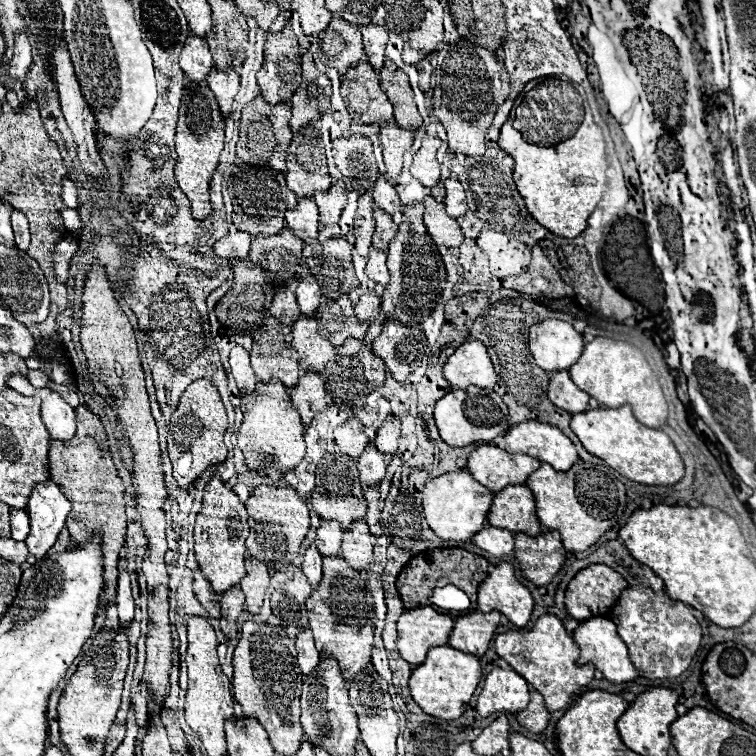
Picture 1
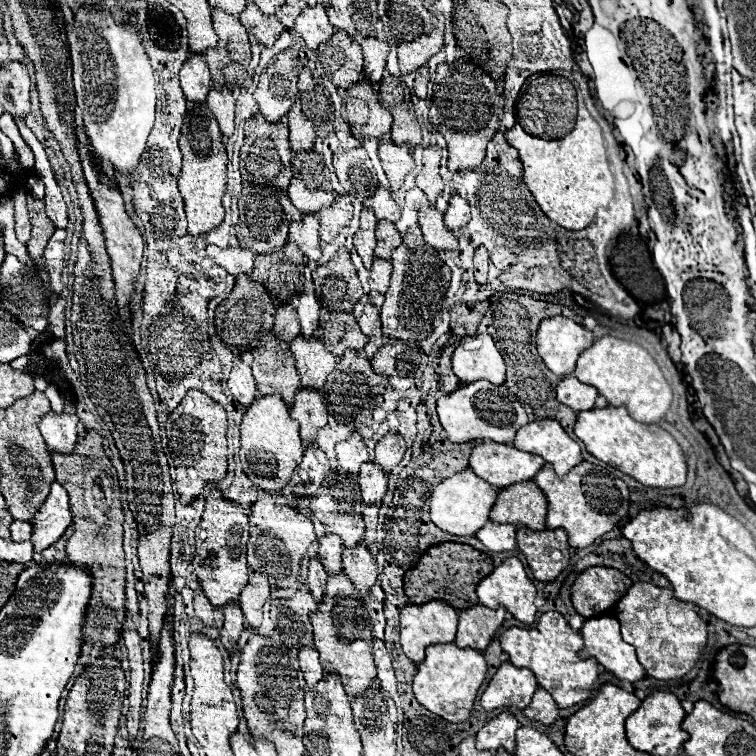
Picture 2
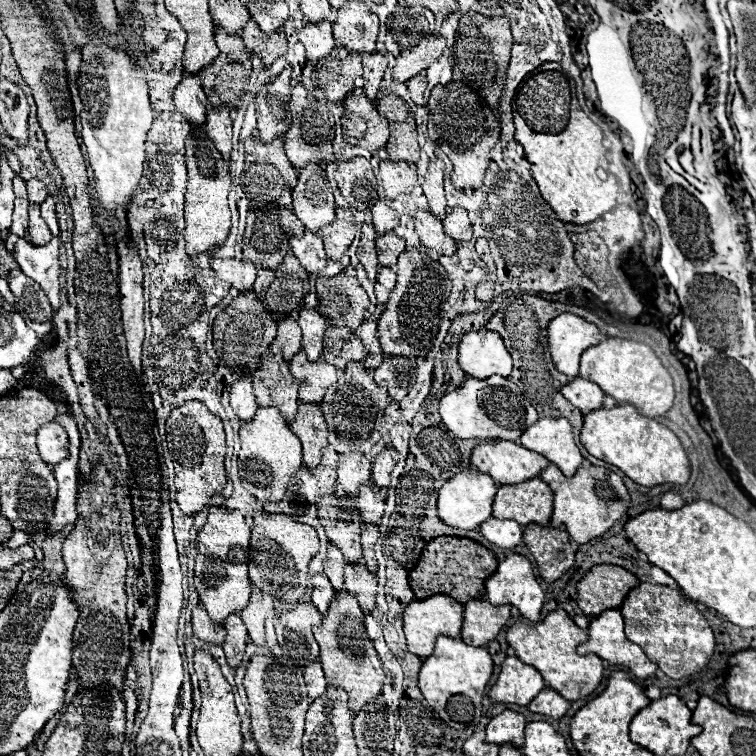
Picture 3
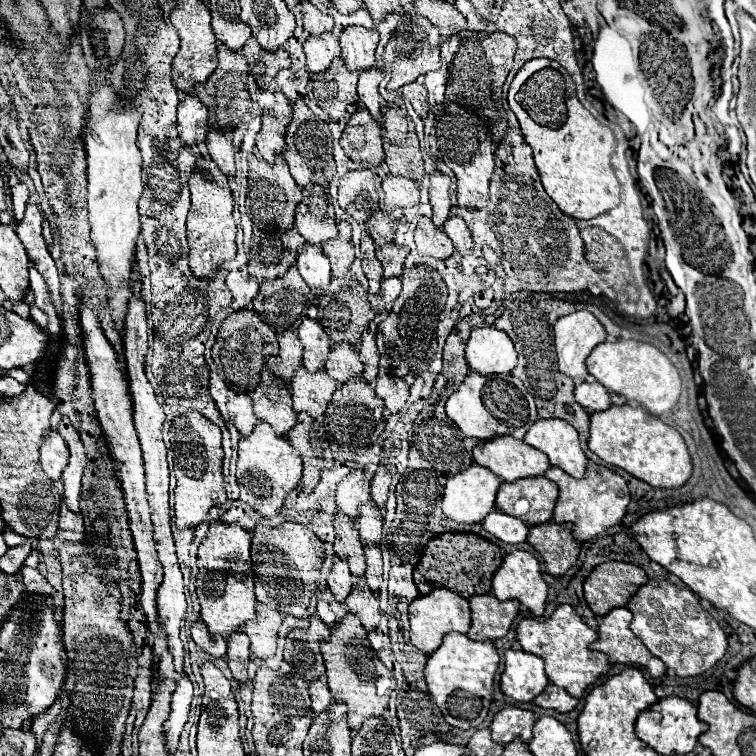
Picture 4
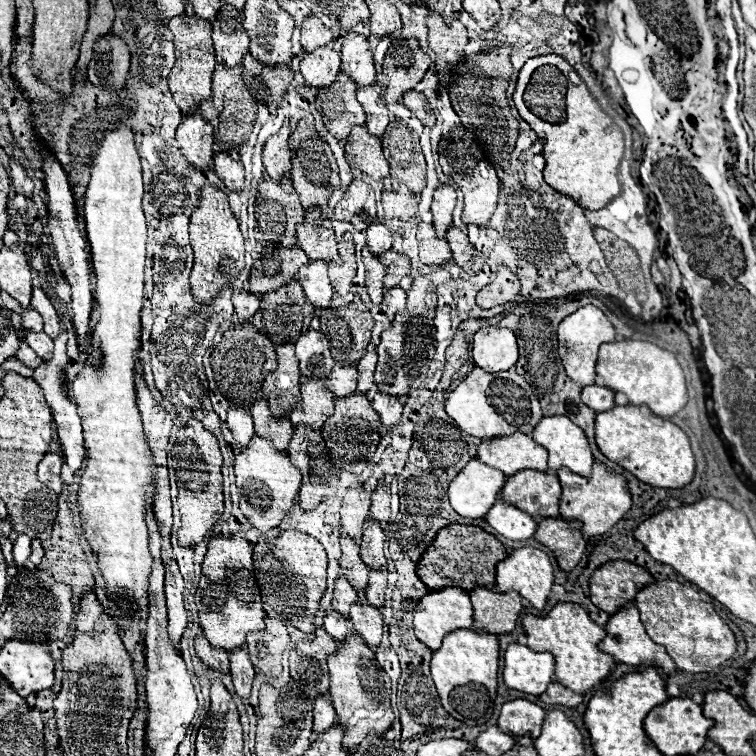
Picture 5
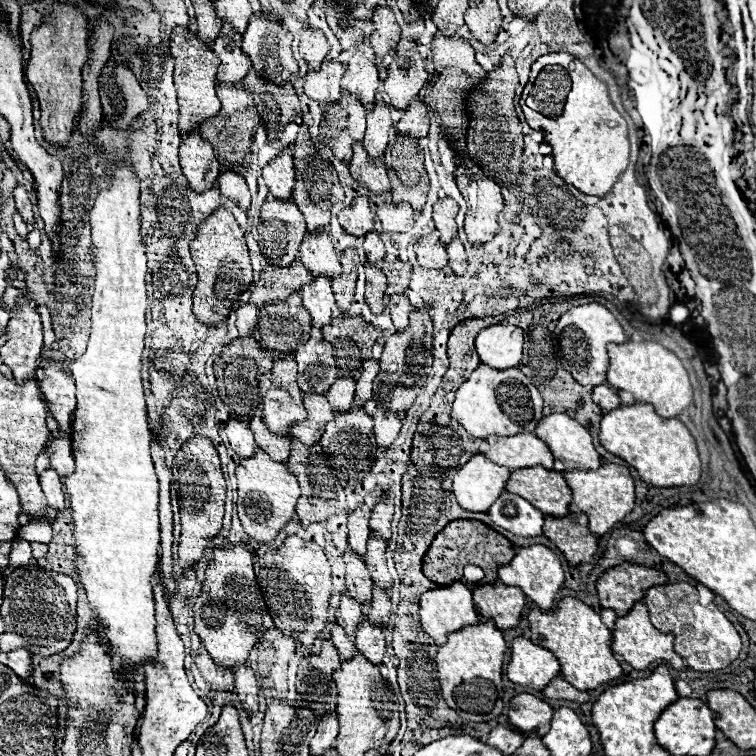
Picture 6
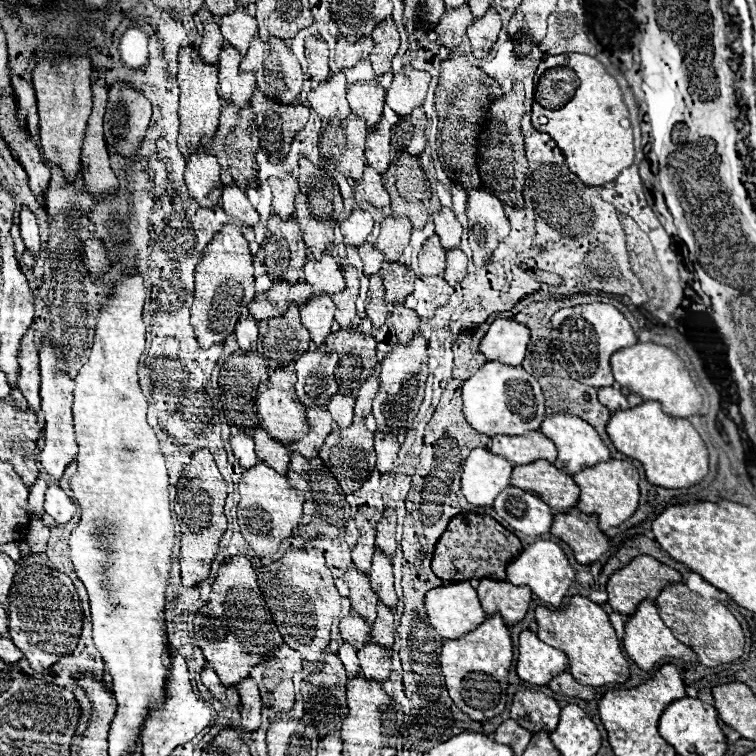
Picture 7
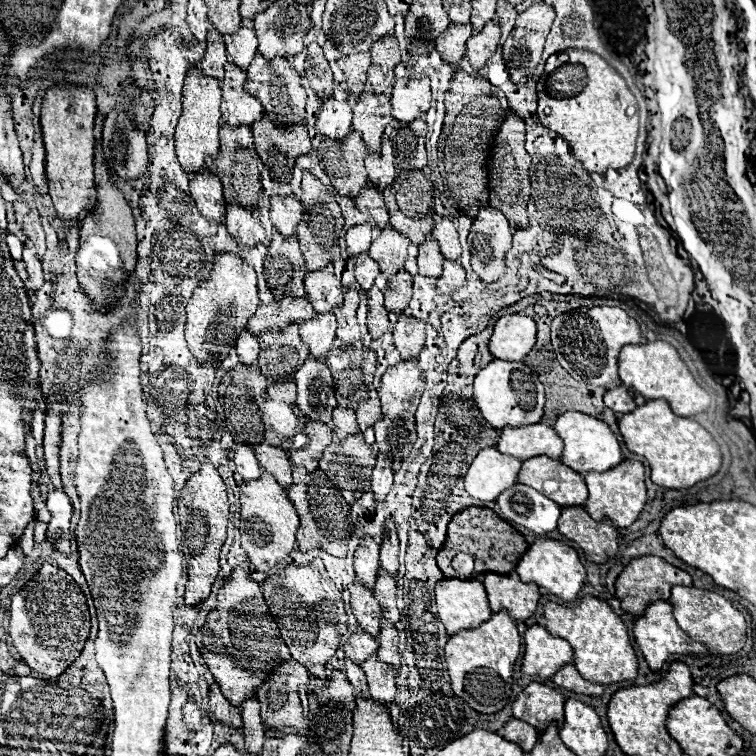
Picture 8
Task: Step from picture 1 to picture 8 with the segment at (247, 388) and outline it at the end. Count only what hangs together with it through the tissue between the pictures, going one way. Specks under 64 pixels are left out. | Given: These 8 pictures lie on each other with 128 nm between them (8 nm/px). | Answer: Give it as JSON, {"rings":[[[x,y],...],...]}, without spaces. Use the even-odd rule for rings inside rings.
{"rings":[[[238,446],[238,448],[236,448],[236,458],[234,458],[234,462],[236,462],[236,468],[238,468],[238,472],[242,474],[244,482],[252,482],[252,480],[258,480],[258,478],[260,478],[262,470],[260,470],[260,466],[258,466],[258,460],[256,460],[252,448],[248,448],[248,446]]]}

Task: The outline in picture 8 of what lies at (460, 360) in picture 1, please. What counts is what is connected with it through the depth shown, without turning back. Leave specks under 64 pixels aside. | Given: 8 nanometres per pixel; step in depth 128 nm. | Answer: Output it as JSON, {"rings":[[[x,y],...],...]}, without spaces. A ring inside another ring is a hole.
{"rings":[[[506,314],[496,320],[488,348],[494,358],[522,362],[536,344],[536,330],[536,322],[530,316]]]}

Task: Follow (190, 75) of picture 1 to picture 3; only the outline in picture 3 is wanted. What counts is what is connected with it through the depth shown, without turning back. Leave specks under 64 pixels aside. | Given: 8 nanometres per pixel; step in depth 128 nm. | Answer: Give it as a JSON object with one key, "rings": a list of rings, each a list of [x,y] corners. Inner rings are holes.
{"rings":[[[198,74],[182,78],[182,82],[174,90],[174,104],[190,124],[202,126],[206,122],[206,112],[210,102],[202,90]]]}

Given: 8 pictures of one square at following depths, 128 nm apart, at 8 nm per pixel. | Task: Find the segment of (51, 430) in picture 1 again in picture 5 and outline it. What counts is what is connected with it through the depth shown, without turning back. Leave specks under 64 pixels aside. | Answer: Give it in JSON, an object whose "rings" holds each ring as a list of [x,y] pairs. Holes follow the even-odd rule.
{"rings":[[[60,452],[46,454],[44,460],[38,464],[38,480],[46,484],[50,490],[56,494],[62,492],[62,480],[60,480],[60,466],[62,466],[62,456]]]}

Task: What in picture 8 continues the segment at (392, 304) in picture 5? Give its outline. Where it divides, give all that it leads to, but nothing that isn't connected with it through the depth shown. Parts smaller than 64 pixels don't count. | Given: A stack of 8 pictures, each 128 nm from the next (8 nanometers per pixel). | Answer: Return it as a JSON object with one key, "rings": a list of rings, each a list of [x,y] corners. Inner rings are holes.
{"rings":[[[400,314],[400,320],[394,326],[394,344],[396,344],[396,350],[400,352],[402,360],[414,360],[422,352],[422,348],[426,344],[424,326],[426,324],[422,320]]]}

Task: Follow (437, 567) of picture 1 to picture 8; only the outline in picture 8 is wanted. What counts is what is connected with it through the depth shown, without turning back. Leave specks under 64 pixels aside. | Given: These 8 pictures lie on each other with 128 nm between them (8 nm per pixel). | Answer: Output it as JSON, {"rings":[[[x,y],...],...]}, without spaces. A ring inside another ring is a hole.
{"rings":[[[470,506],[470,508],[464,508],[462,512],[452,516],[452,520],[448,524],[446,542],[440,548],[440,552],[436,556],[436,562],[438,562],[438,568],[442,570],[442,574],[446,578],[454,578],[458,574],[450,566],[450,562],[458,552],[466,552],[466,554],[470,554],[474,558],[474,564],[476,564],[474,572],[468,578],[474,578],[478,574],[488,574],[488,572],[510,574],[510,572],[516,570],[518,560],[522,558],[522,554],[526,550],[528,550],[528,544],[526,544],[524,536],[516,528],[512,528],[506,520],[502,520],[494,510]],[[510,558],[514,558],[514,560],[510,560]]]}

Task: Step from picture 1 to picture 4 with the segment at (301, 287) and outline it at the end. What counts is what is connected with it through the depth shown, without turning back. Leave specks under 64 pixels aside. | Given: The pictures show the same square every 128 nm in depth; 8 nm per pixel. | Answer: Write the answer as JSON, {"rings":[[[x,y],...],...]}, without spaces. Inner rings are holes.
{"rings":[[[306,318],[298,328],[298,338],[304,346],[302,366],[308,372],[324,370],[324,364],[326,364],[328,352],[330,352],[330,338],[322,330],[322,326],[316,320]]]}

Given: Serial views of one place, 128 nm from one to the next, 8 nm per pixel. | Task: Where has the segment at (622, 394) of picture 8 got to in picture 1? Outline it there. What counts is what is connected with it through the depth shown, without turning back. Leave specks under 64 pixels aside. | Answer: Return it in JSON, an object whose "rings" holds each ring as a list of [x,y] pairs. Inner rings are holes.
{"rings":[[[562,370],[562,372],[556,372],[552,378],[550,378],[550,384],[548,384],[548,398],[552,404],[556,404],[558,408],[564,408],[568,410],[570,414],[578,414],[578,412],[584,412],[588,408],[588,392],[576,388],[576,384],[570,380],[568,372]]]}

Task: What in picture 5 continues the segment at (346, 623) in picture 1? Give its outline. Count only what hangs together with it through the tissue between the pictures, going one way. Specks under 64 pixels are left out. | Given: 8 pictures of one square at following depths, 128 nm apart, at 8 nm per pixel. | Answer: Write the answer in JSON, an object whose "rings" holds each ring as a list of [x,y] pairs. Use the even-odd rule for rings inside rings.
{"rings":[[[358,634],[348,636],[346,642],[338,646],[336,654],[328,656],[328,668],[332,704],[338,712],[338,724],[344,728],[342,746],[352,750],[360,744],[360,740],[364,740],[364,736],[368,736],[368,732],[386,732],[394,722],[394,712],[390,706],[392,684],[364,640]]]}

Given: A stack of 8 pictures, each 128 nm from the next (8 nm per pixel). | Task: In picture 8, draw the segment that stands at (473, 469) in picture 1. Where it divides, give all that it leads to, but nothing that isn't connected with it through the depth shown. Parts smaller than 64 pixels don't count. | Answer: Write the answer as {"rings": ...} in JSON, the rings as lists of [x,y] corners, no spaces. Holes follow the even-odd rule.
{"rings":[[[528,424],[520,428],[502,428],[496,446],[502,454],[528,460],[534,456],[550,456],[560,460],[564,442],[548,424]]]}

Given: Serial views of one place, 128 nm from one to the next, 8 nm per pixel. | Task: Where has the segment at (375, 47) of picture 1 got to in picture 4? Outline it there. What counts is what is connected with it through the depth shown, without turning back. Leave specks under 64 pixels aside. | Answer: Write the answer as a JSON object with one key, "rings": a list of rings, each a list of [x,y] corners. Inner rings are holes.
{"rings":[[[376,66],[370,70],[360,72],[360,80],[358,80],[358,96],[360,100],[366,104],[366,108],[370,110],[374,120],[382,120],[382,112],[380,112],[380,94],[378,94],[378,84],[384,78],[384,72],[380,72]]]}

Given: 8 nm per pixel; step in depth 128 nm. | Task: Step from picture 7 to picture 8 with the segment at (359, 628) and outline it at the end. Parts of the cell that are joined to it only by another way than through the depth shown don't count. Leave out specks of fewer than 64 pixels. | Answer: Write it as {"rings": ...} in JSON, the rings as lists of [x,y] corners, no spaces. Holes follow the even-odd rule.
{"rings":[[[358,630],[354,632],[348,642],[344,644],[344,652],[346,656],[356,662],[356,664],[362,664],[368,656],[374,656],[376,654],[376,648],[378,648],[378,642],[376,638],[372,638],[370,634],[366,634],[364,630]]]}

